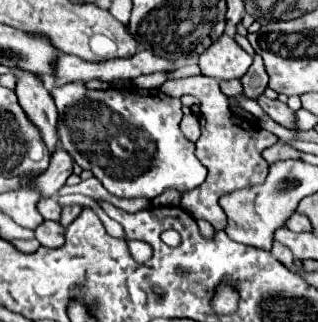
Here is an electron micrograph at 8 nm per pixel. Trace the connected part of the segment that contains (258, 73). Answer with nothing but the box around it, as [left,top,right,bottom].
[241,54,267,100]

